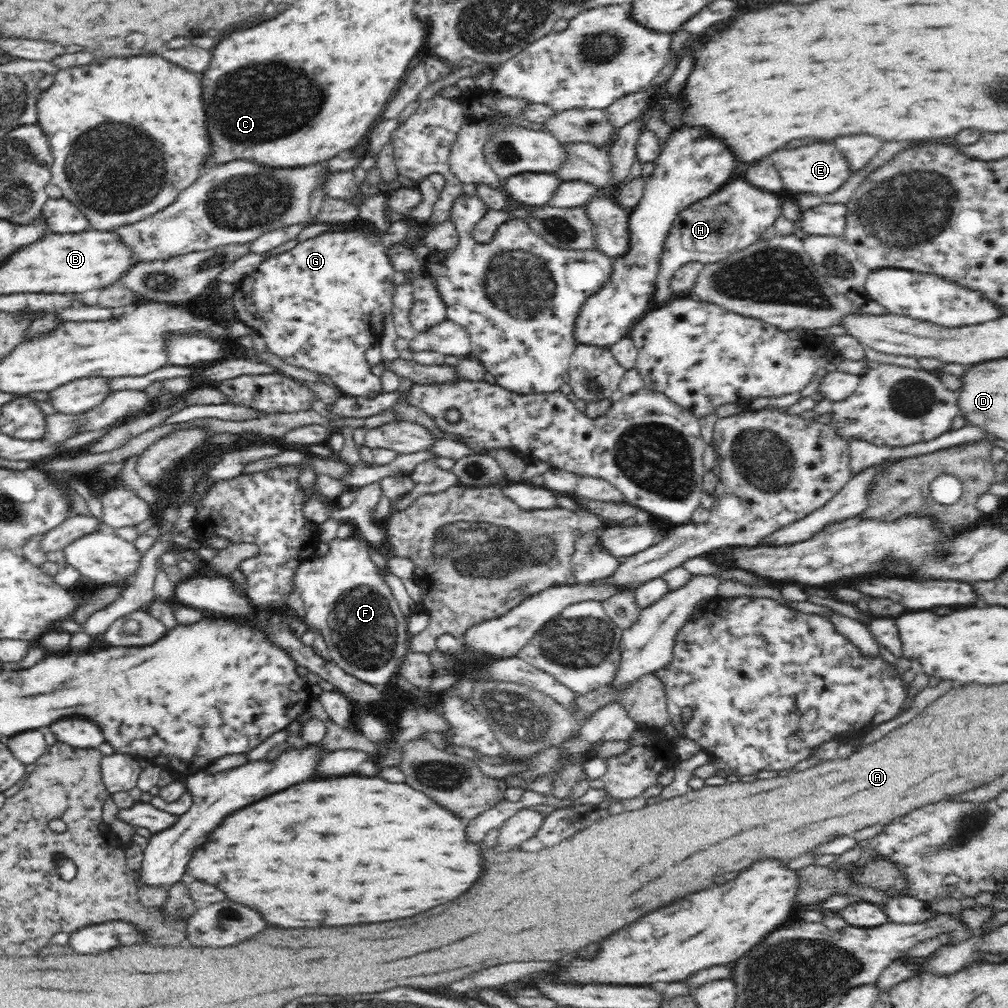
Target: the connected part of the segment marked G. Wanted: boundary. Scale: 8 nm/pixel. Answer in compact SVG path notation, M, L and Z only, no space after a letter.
M407 219L407 222L397 222L389 225L388 230L381 231L380 234L374 235L372 233L364 232L363 230L359 231L330 231L315 238L310 238L309 240L304 240L300 242L296 248L292 248L289 252L284 252L273 256L271 258L263 261L256 270L251 272L249 275L246 275L245 278L240 280L237 284L236 293L232 297L233 309L236 314L236 318L239 322L242 322L256 333L258 333L266 343L267 350L278 358L282 359L284 362L289 365L294 365L300 368L307 368L312 372L317 373L318 375L324 375L336 385L336 387L346 396L366 396L370 392L380 392L382 389L380 377L374 375L370 371L370 364L366 359L364 353L370 346L374 344L379 344L384 334L384 322L388 315L391 315L391 310L393 309L393 294L397 285L393 281L393 276L396 270L394 270L394 265L389 258L386 258L386 253L388 250L396 247L397 244L401 244L405 237L404 235L409 231L413 234L418 225Z

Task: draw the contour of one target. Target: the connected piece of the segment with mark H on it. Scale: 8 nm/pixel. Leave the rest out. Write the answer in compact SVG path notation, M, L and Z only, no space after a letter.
M734 180L718 192L696 201L678 213L677 220L673 222L666 236L662 256L658 262L652 298L653 308L674 300L676 292L671 289L669 282L681 266L688 263L714 264L759 241L760 234L771 230L776 218L782 214L780 196L782 194L764 192L748 184L746 180Z

